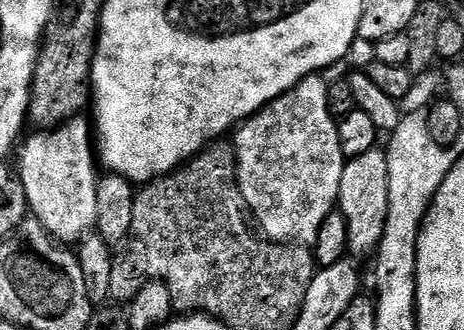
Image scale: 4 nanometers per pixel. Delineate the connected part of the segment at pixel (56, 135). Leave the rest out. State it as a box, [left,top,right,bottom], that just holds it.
[20,116,100,244]

